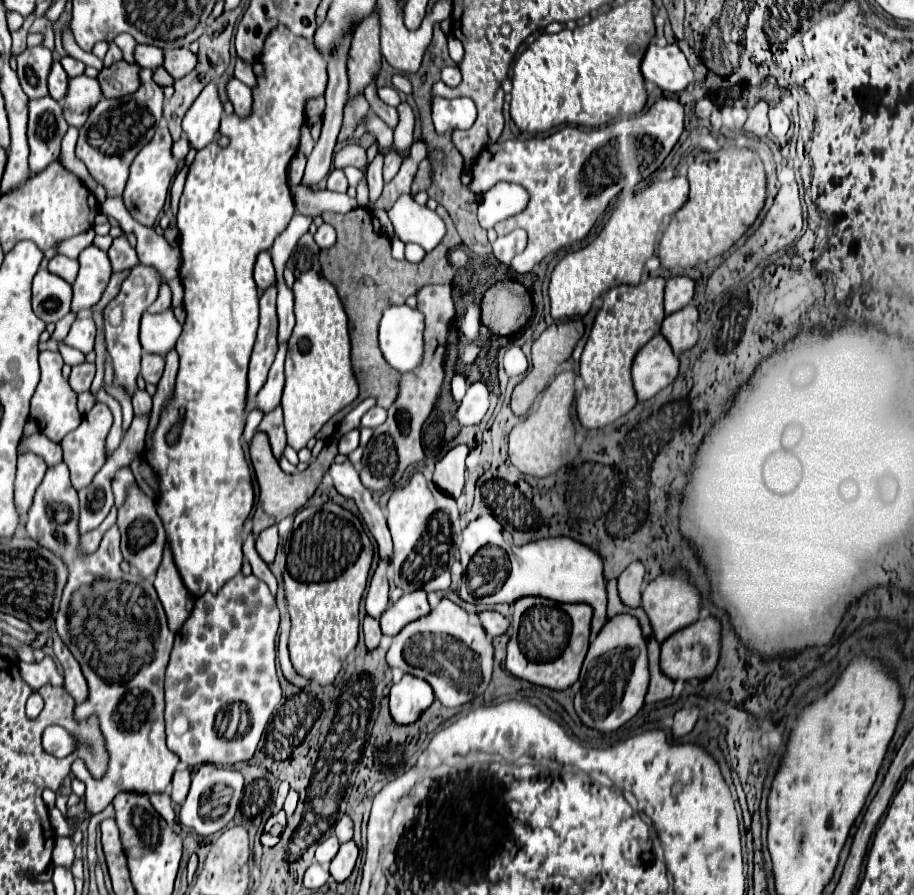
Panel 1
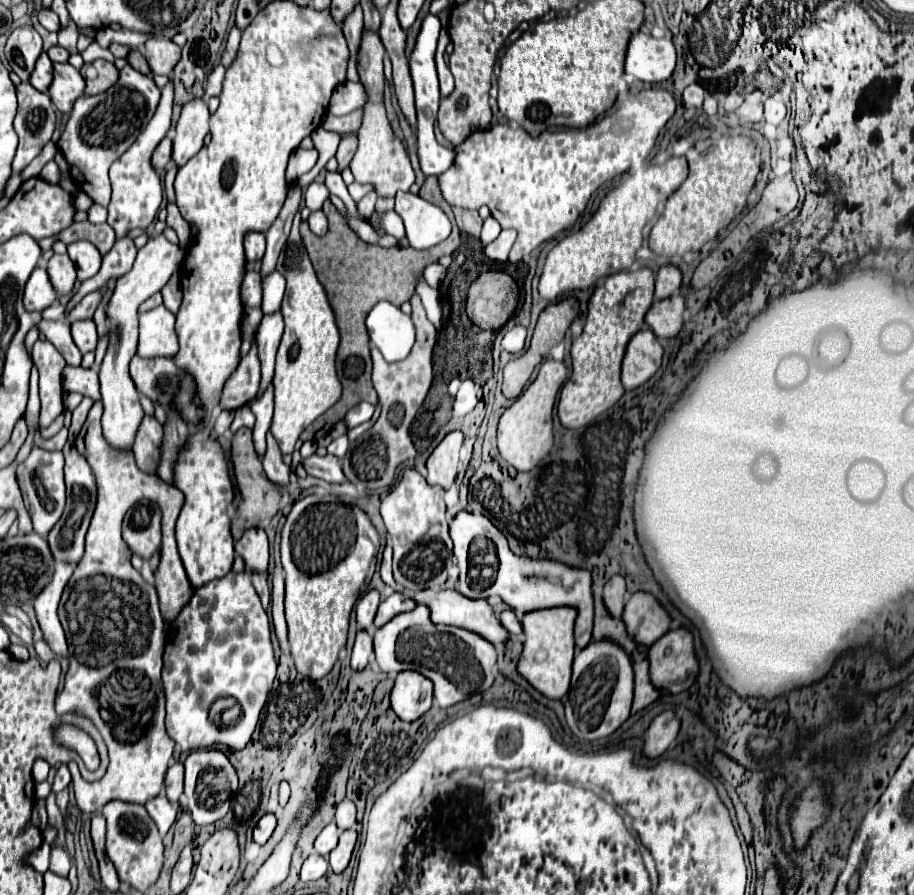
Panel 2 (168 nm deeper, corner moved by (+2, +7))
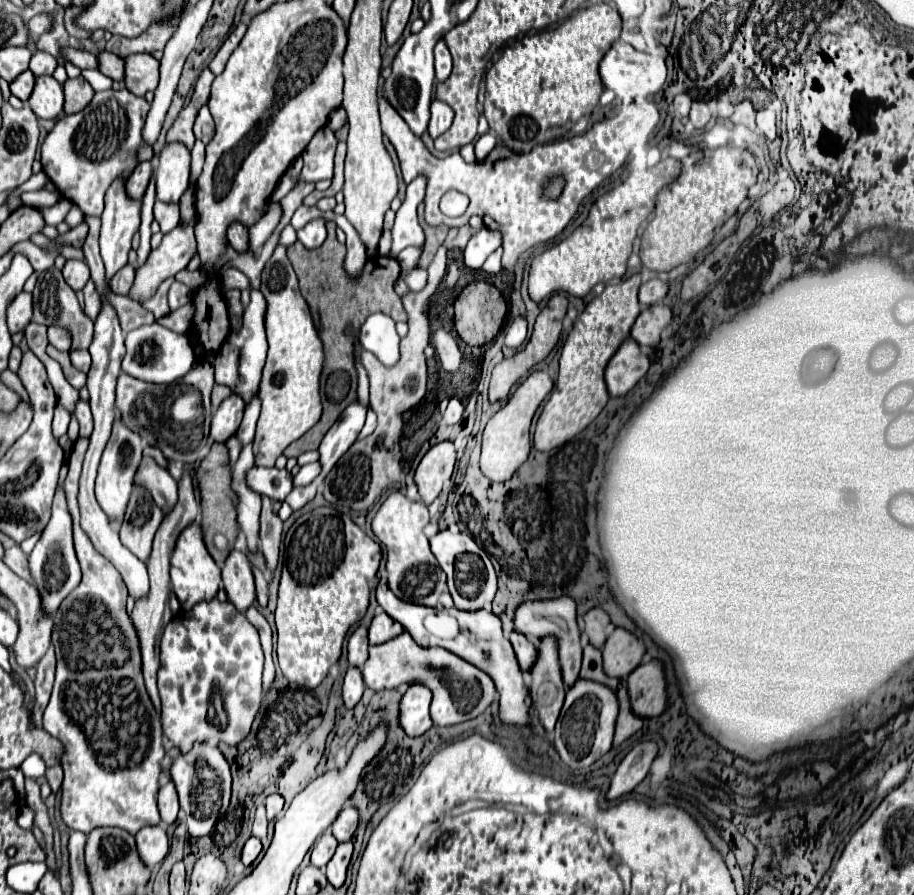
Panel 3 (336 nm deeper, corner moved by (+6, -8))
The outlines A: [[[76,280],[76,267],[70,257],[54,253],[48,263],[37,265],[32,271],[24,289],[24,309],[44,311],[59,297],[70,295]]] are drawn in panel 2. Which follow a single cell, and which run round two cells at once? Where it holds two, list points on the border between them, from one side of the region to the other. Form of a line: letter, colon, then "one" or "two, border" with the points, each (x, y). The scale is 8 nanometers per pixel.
A: two, border (44, 264), (47, 277), (57, 298)

